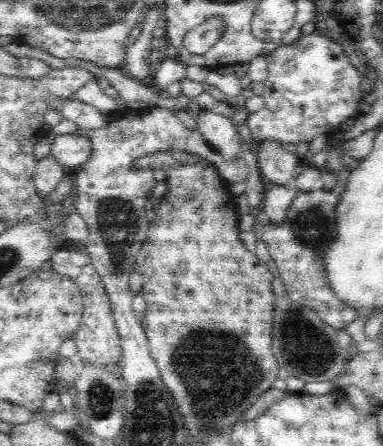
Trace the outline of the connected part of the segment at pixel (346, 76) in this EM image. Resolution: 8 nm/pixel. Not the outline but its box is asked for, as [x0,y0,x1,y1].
[248,33,362,145]

